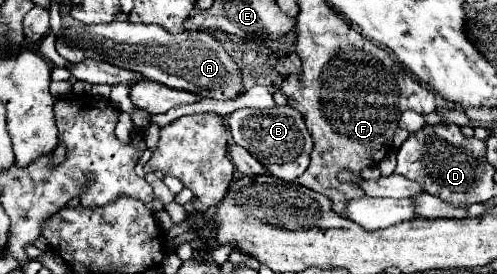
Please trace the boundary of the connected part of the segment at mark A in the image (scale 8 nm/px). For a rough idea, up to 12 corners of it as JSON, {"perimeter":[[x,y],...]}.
{"perimeter":[[74,25],[56,51],[226,101],[240,65],[206,31]]}

